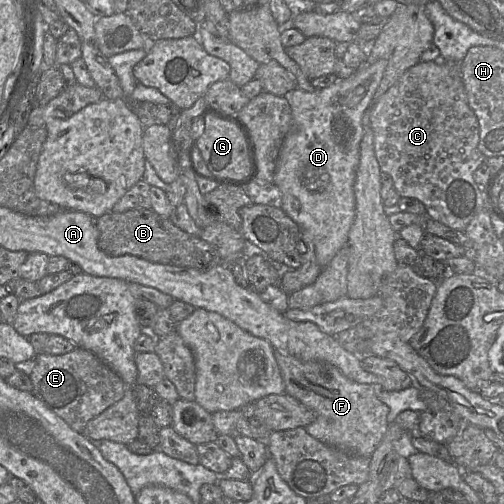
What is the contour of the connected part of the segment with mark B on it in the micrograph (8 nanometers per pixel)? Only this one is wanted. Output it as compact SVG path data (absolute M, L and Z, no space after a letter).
M135 208L121 213L107 213L95 220L98 248L109 256L133 255L147 261L196 270L210 270L222 264L214 246L198 236L178 228L170 217L163 217L151 208Z

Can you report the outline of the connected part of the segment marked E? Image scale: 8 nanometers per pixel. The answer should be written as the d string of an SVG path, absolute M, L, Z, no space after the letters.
M76 347L69 353L39 353L30 374L33 395L71 429L83 433L87 423L123 398L127 385L110 367L89 350Z

